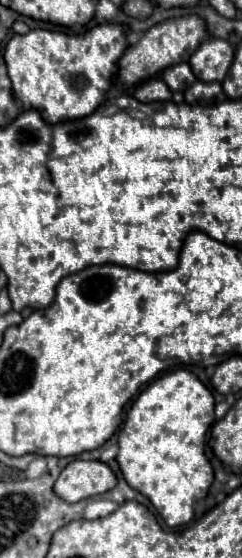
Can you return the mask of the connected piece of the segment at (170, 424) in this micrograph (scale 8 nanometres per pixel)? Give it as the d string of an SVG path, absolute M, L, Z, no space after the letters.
M189 370L155 378L131 404L117 438L117 464L125 482L147 496L169 528L193 518L193 504L207 496L213 468L205 458L205 434L215 422L213 396Z

